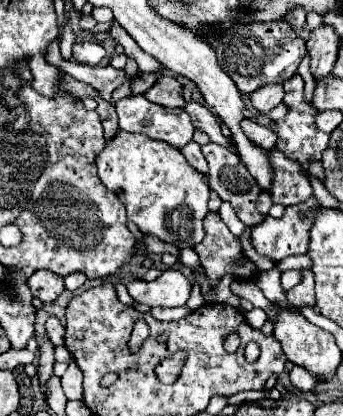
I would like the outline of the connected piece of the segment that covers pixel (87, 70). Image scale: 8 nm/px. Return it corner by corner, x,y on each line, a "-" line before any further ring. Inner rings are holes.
55,40
49,46
47,60
51,64
59,64
65,70
65,74
73,76
75,80
81,80
81,82
95,86
107,102
111,102
111,94
117,86
131,84
137,78
137,76
129,76
125,70
113,70
111,64
107,64
107,66
87,66
87,64
73,64
69,60
64,60
61,58
58,40

